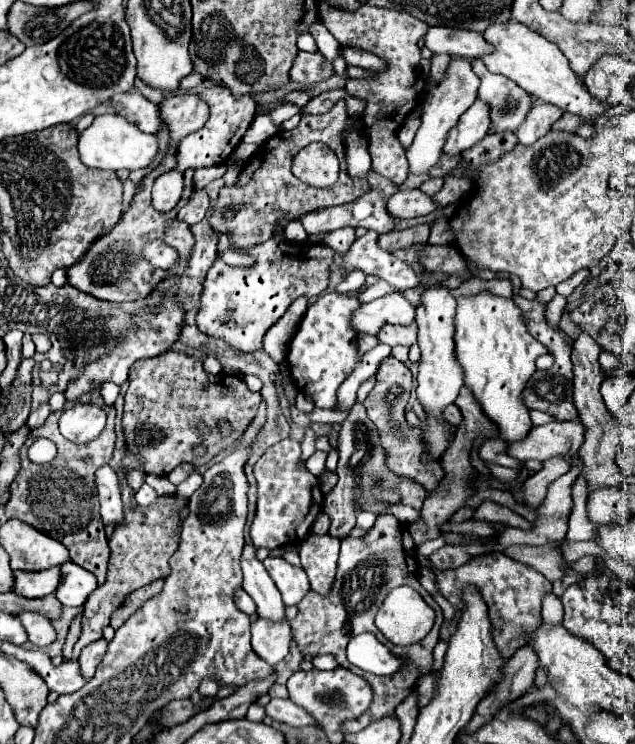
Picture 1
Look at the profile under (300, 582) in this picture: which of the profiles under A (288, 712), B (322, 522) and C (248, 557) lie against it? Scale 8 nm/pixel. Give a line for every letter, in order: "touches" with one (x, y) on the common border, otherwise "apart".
A: apart
B: apart
C: touches (274, 583)

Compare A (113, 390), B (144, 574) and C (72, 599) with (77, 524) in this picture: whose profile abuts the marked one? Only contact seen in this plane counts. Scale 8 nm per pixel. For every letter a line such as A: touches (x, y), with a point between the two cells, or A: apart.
A: touches (103, 398)
B: touches (107, 562)
C: touches (85, 569)

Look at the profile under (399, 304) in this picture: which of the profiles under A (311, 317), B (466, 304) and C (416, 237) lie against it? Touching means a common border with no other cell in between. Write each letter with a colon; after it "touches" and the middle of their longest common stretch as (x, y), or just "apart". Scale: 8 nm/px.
A: touches (350, 321)
B: apart
C: apart

